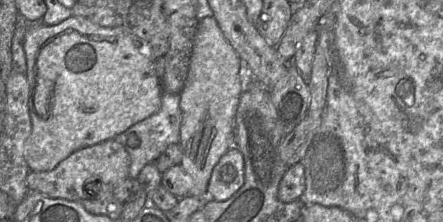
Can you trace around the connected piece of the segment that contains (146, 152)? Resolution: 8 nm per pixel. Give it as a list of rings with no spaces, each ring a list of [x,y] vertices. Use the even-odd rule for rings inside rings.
[[[163,89],[162,102],[160,110],[152,116],[133,125],[127,131],[117,135],[116,139],[124,145],[130,154],[131,164],[129,168],[130,178],[136,179],[141,170],[148,164],[155,162],[158,157],[172,144],[180,143],[180,131],[183,119],[183,112],[180,106],[180,94],[165,92]],[[132,136],[140,139],[140,145],[132,148],[128,140]]]

